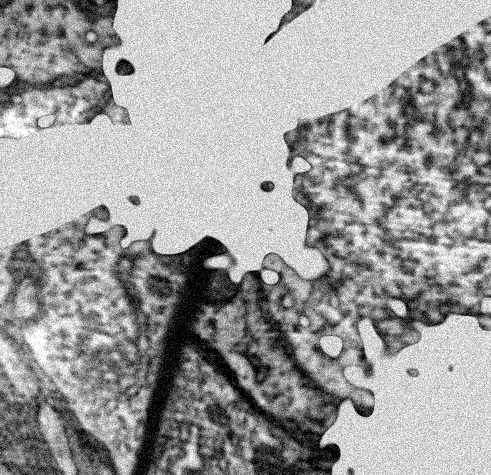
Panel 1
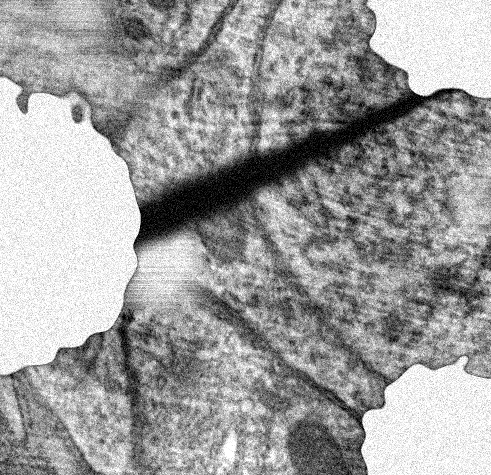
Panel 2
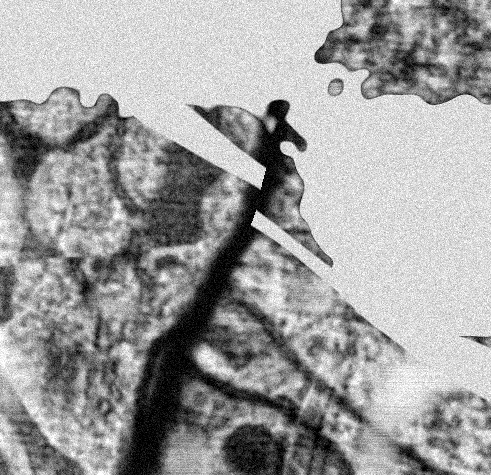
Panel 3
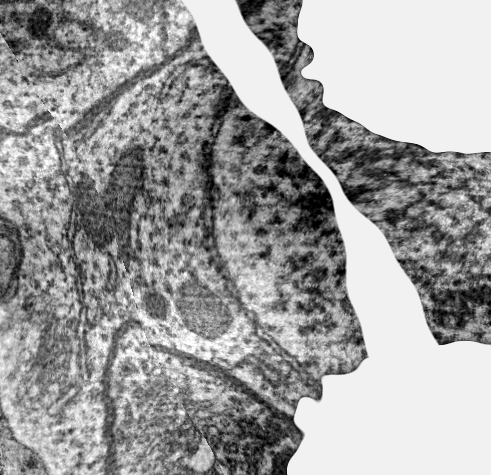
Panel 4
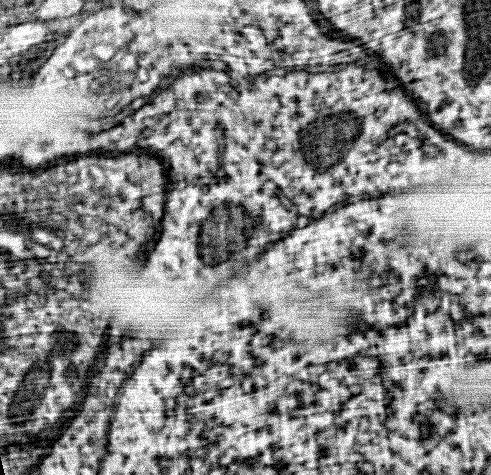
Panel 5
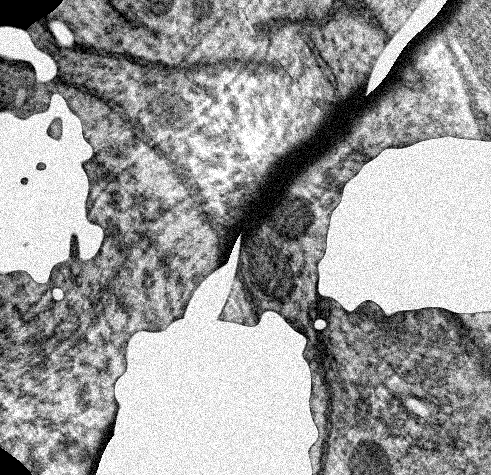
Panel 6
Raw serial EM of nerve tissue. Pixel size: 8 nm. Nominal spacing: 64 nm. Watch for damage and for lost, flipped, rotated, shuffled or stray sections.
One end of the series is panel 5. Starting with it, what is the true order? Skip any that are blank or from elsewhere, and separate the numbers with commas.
5, 1, 3, 4, 2, 6

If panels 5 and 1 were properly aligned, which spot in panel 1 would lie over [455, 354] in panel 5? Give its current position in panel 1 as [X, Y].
[413, 77]

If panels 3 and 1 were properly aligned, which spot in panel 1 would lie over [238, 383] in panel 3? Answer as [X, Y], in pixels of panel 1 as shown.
[259, 399]

